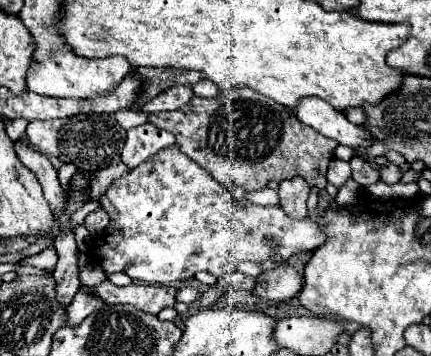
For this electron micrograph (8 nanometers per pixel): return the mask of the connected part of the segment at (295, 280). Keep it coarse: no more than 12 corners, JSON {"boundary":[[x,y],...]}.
{"boundary":[[282,264],[256,278],[254,296],[288,300],[302,288],[294,266]]}

